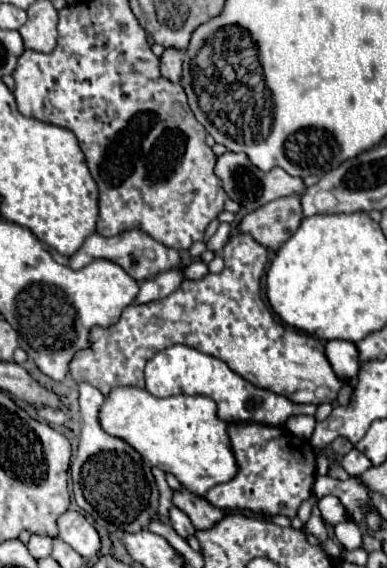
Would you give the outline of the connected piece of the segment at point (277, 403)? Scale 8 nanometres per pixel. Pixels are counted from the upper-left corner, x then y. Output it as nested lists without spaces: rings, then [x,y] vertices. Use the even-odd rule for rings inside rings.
[[[176,344],[166,350],[160,350],[146,364],[146,390],[154,396],[166,398],[176,394],[204,394],[218,404],[218,416],[224,422],[260,422],[266,426],[284,426],[292,414],[314,416],[314,404],[296,404],[286,396],[280,396],[272,390],[258,388],[232,372],[220,358],[198,352],[190,346]]]

